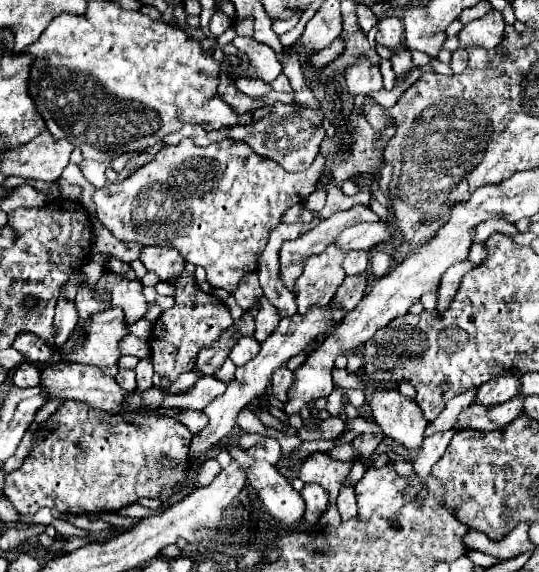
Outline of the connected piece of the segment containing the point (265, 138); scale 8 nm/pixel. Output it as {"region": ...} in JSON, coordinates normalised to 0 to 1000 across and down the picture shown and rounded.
{"region":[[[510,182],[477,194],[471,213],[425,224],[421,238],[436,245],[455,245],[481,273],[514,280],[532,301],[570,297],[592,269],[592,252],[603,241],[603,227],[596,220],[599,196],[566,189],[558,182]]]}

